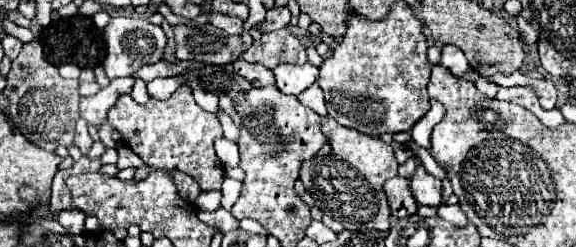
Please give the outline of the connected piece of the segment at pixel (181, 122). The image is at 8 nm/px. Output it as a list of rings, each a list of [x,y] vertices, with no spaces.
[[[190,86],[178,88],[168,100],[150,98],[144,106],[124,94],[108,110],[108,122],[122,134],[124,144],[132,148],[150,168],[180,170],[192,176],[202,190],[220,190],[224,166],[218,160],[212,142],[222,136],[222,126],[216,114],[202,110],[194,102]]]

